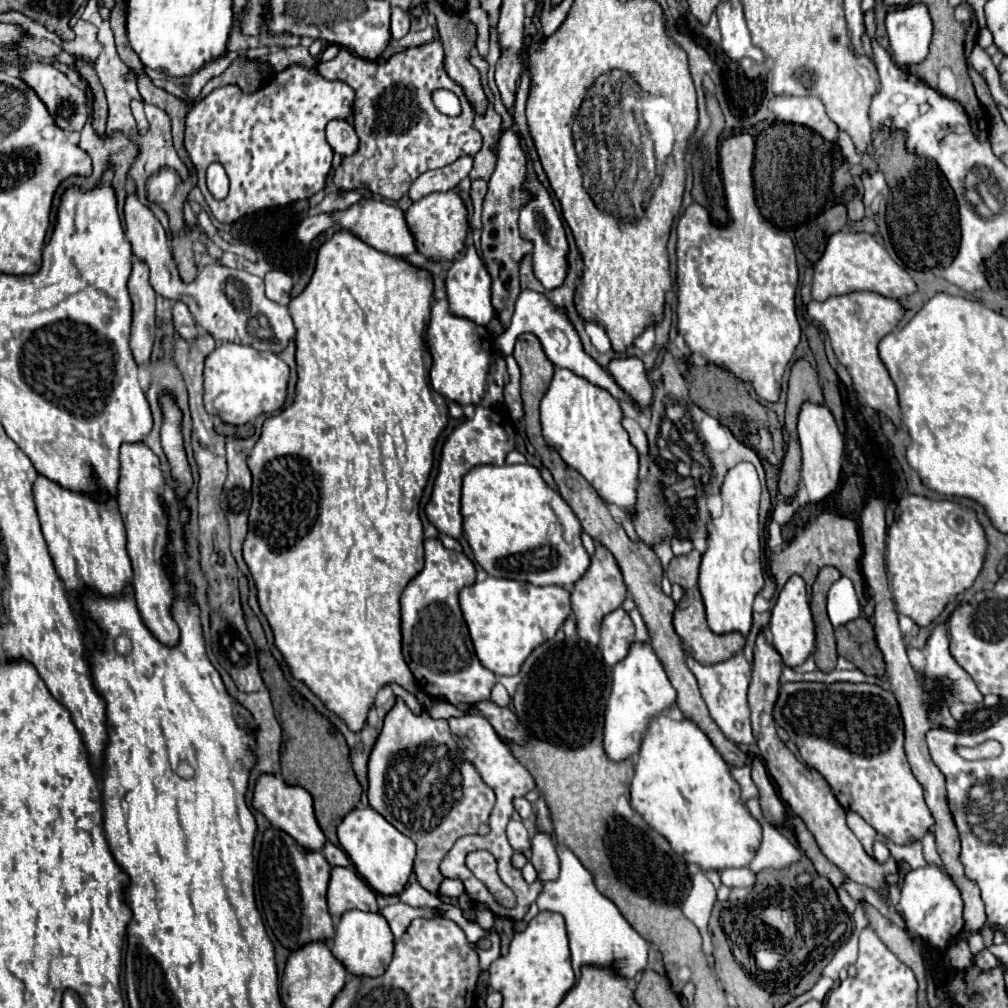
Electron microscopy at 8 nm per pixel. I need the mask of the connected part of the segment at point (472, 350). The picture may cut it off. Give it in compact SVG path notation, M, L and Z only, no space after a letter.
M440 299L440 301L434 301L432 305L426 339L432 355L432 369L430 369L432 387L440 395L460 405L468 405L468 403L478 405L486 389L486 375L488 375L490 353L492 353L488 331L476 325L474 321L452 315L448 309L448 301Z

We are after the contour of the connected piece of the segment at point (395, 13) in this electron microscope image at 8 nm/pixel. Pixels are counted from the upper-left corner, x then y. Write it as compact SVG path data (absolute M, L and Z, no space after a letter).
M394 7L392 9L392 25L390 25L390 31L392 31L392 39L402 39L410 29L410 15L406 11L402 11L400 7Z

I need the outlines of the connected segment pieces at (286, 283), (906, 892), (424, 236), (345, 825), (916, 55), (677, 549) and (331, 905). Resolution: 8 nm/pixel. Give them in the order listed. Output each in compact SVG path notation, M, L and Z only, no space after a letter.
M272 269L266 273L264 283L266 283L266 297L268 299L272 299L280 305L288 305L290 289L292 289L292 277L288 273Z
M926 865L906 873L902 881L902 897L896 905L896 911L906 921L908 929L922 939L928 939L932 945L946 949L962 931L962 909L964 901L960 897L960 889L956 889L956 883L942 867Z
M456 189L442 191L442 193L430 193L410 205L406 211L406 223L410 231L414 233L416 247L422 255L438 261L452 261L466 245L468 237L468 209L464 201L460 199Z
M372 807L352 809L338 825L338 839L340 847L352 859L356 871L368 881L370 887L374 887L374 891L382 895L400 895L404 891L414 867L416 845L410 837L392 827L380 813L376 813Z
M924 3L890 9L886 29L898 65L908 67L924 61L932 37L932 19Z
M674 537L674 539L672 539L672 551L674 551L676 557L686 555L686 553L690 553L692 549L694 549L694 547L692 547L692 541L690 541L688 537Z
M332 867L328 885L328 909L332 915L342 915L350 909L378 911L376 893L350 867Z

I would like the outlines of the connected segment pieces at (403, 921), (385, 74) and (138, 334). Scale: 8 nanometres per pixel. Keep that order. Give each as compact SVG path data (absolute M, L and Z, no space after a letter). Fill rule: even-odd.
M398 901L394 905L388 905L388 907L380 909L380 913L390 923L390 929L394 933L396 941L398 941L402 937L402 933L406 931L406 927L410 925L412 919L416 919L416 917L432 917L438 911L436 909L428 909L428 907L412 907L412 905L406 905L406 903Z
M432 41L394 53L386 61L368 61L340 49L332 61L318 65L322 77L344 81L356 91L354 125L358 125L360 147L354 155L342 157L340 167L334 171L332 181L340 191L366 187L384 199L400 201L408 195L412 181L424 171L480 151L482 137L474 129L474 111L464 91L446 75L442 59L442 43ZM436 89L448 89L460 97L462 113L458 117L448 117L434 107L432 93Z
M144 261L132 263L132 273L128 279L128 291L134 303L134 317L132 317L132 335L130 335L130 347L134 353L134 359L138 363L148 363L150 351L154 345L154 289L148 281L148 265Z

